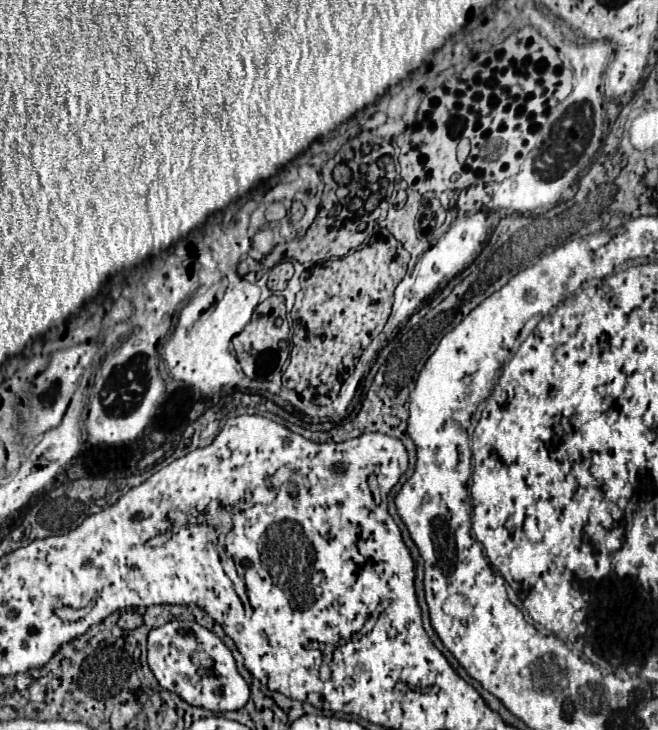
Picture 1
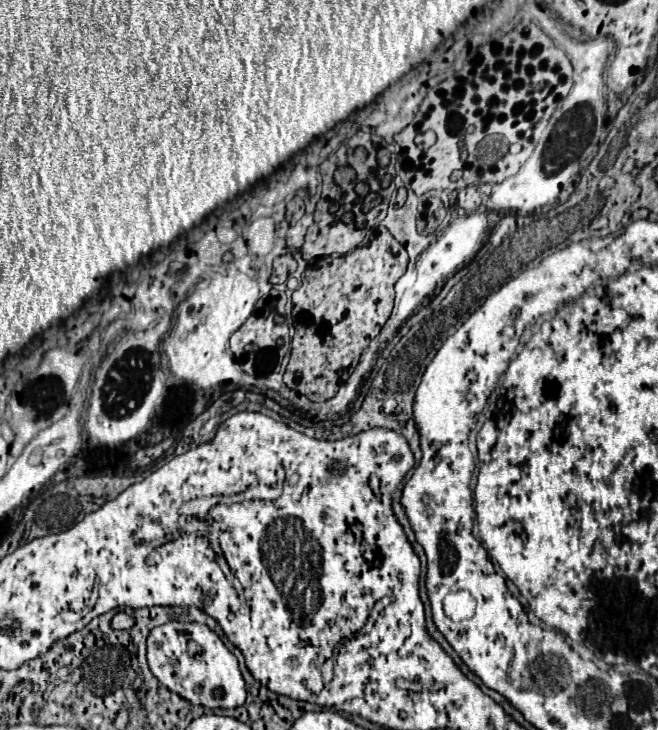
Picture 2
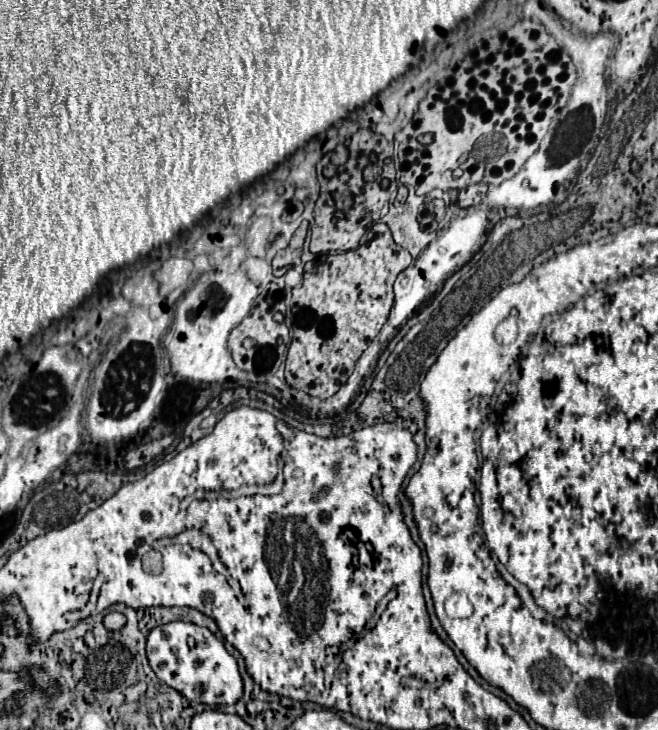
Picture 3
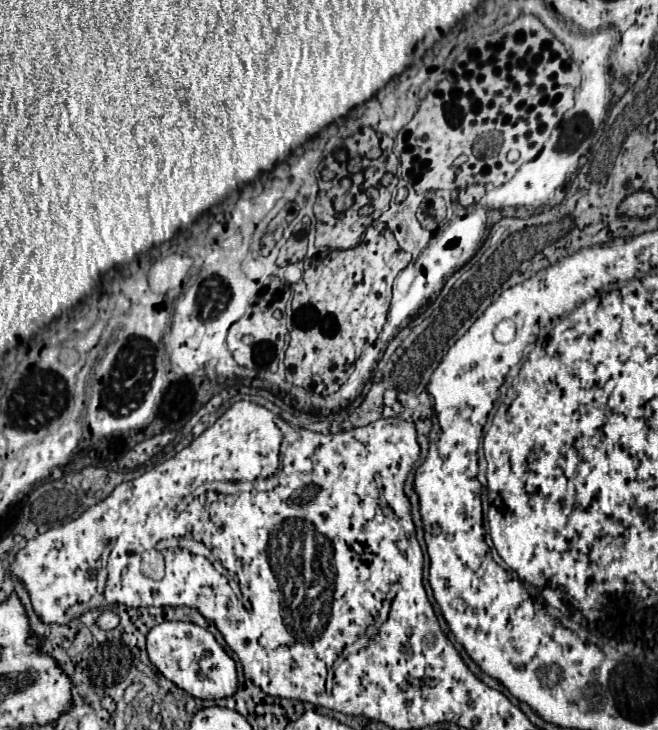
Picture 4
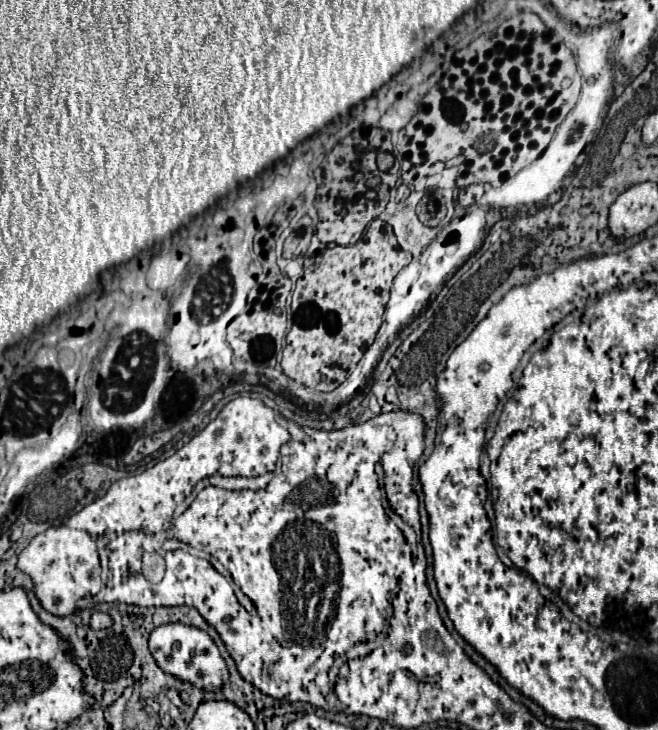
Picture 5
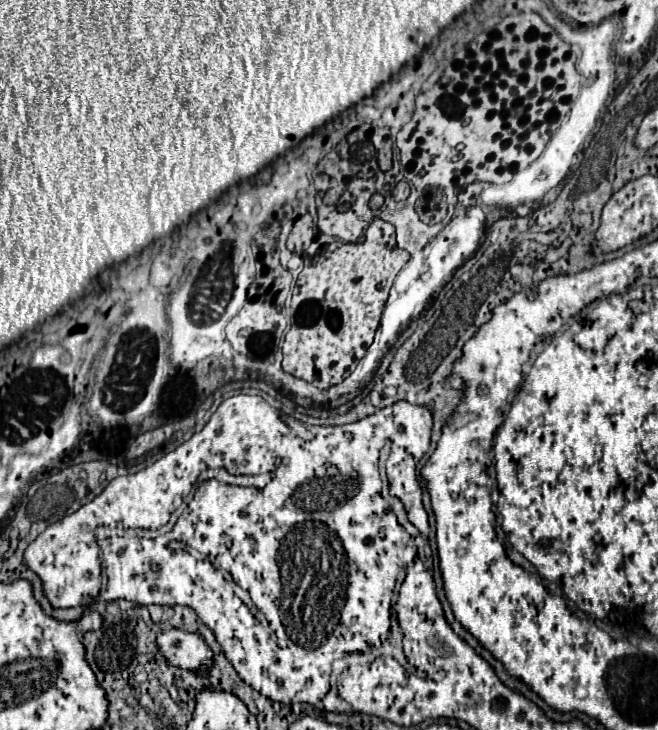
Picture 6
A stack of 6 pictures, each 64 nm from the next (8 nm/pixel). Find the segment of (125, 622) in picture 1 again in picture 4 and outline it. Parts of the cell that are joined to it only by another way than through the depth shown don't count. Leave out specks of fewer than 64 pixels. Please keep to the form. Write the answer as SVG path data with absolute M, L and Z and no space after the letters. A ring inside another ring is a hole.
M102 612L100 616L98 616L98 620L96 620L96 626L100 626L102 630L112 630L112 628L116 628L116 624L120 622L120 618L116 616L116 612Z

